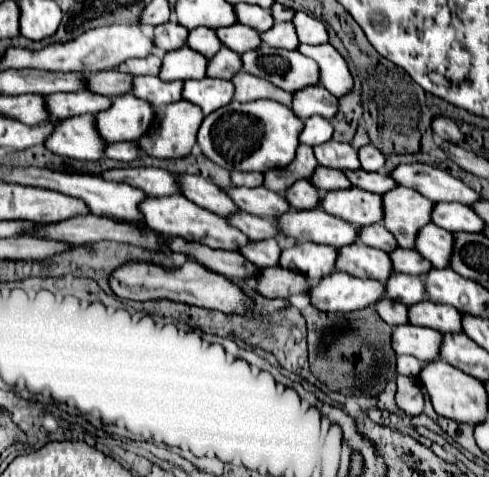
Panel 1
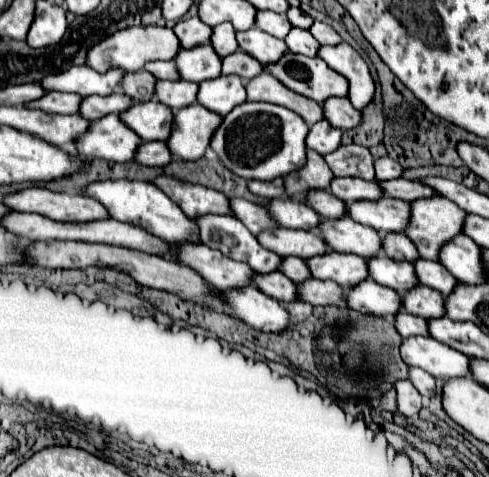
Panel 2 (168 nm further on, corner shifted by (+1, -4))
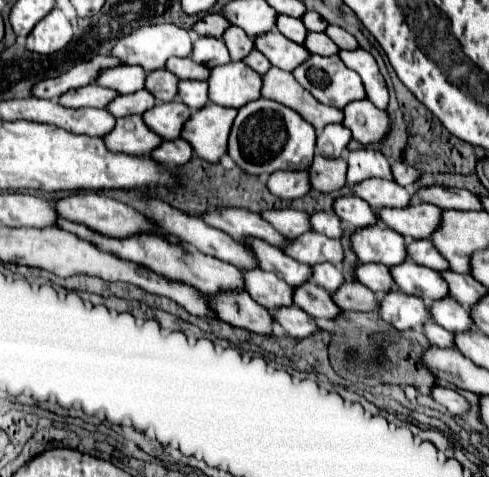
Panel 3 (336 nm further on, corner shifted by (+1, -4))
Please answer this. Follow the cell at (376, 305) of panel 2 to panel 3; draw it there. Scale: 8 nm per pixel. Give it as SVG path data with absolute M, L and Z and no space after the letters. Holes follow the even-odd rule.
M390 290L380 300L380 316L398 330L420 328L428 320L428 306L424 300L408 296L400 290Z

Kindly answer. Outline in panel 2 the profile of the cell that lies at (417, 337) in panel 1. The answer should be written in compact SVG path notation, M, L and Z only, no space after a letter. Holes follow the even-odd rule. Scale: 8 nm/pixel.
M424 336L406 338L400 346L402 360L408 366L422 368L434 378L466 378L470 376L470 360L462 352Z

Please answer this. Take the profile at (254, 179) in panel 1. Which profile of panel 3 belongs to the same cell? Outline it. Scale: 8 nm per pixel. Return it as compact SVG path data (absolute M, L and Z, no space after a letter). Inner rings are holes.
M306 170L304 172L274 172L270 174L266 186L274 196L284 200L294 200L298 196L304 196L310 190Z

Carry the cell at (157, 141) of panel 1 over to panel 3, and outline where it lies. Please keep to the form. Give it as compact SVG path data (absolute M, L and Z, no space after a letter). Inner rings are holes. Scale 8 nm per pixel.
M206 104L186 120L180 138L190 142L198 158L206 162L218 162L218 158L226 152L226 136L230 134L234 116L234 108Z

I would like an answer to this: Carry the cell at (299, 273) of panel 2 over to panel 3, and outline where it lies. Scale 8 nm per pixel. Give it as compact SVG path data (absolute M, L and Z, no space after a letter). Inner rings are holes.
M322 262L322 264L312 266L310 282L324 288L326 292L334 292L334 288L338 288L338 284L342 284L342 272L334 264Z

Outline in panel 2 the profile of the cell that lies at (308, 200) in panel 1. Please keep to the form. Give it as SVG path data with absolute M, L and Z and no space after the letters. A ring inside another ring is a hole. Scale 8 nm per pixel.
M324 190L308 192L308 206L312 206L326 220L338 220L338 218L346 216L346 208L348 208L344 200L338 200L336 196L332 196Z

